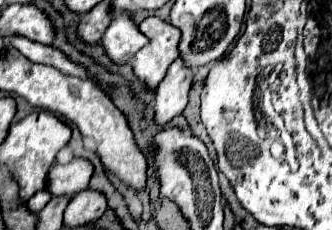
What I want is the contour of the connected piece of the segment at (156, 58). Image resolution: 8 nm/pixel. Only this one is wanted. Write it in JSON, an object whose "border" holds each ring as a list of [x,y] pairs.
{"border":[[[148,16],[140,30],[150,38],[150,44],[140,48],[134,56],[134,74],[146,82],[148,88],[156,88],[168,72],[168,66],[180,56],[180,30],[170,22]]]}

